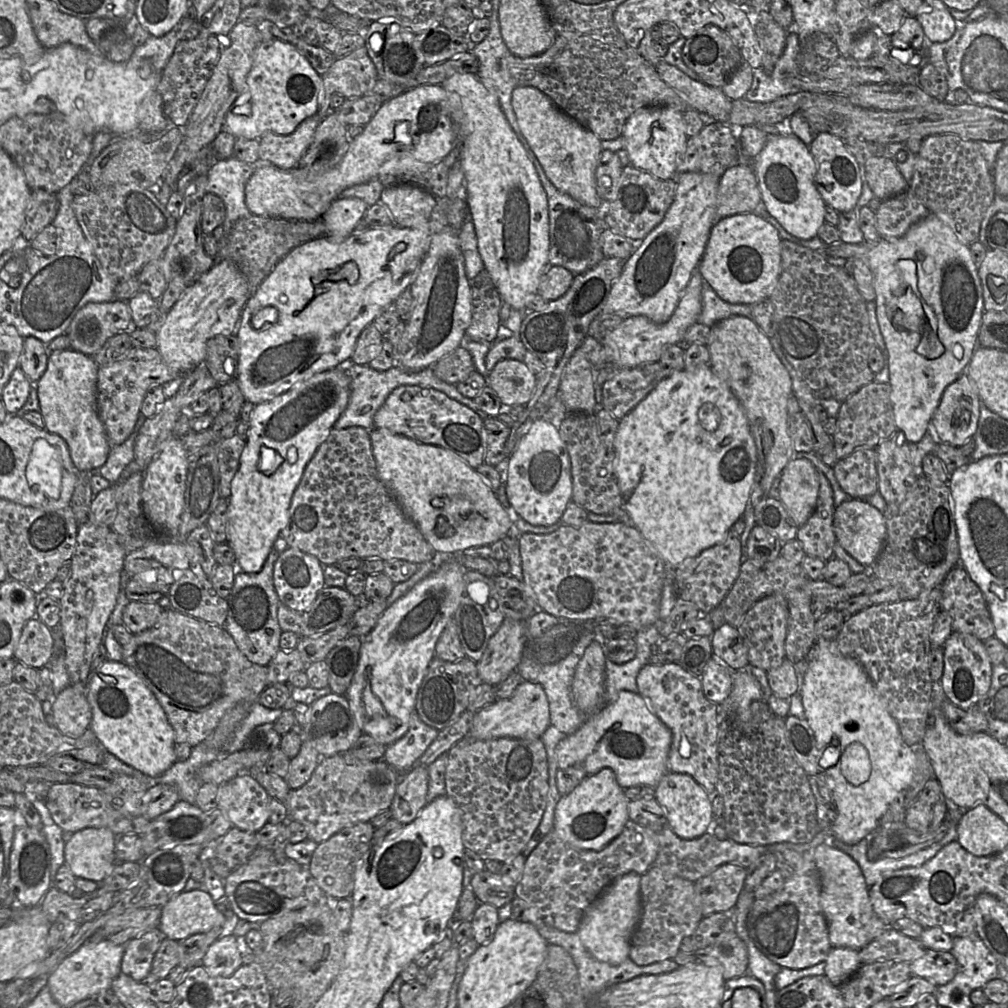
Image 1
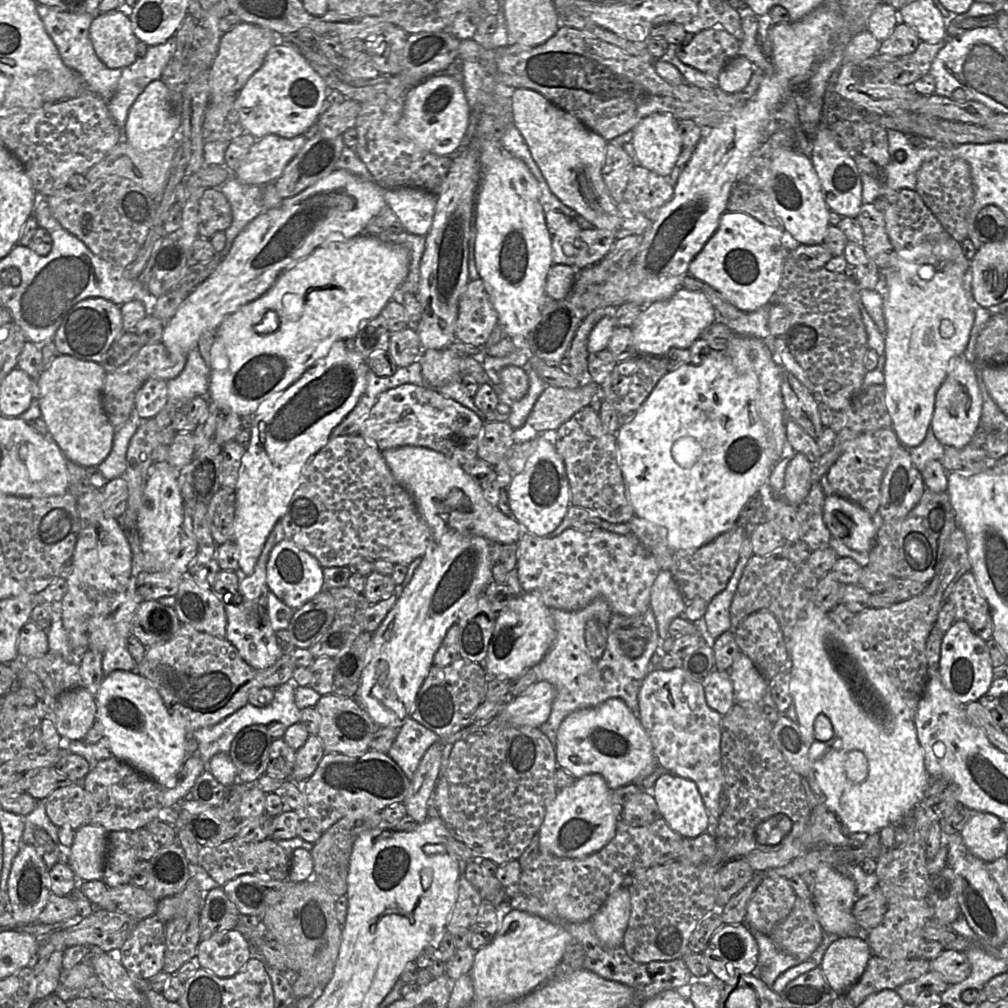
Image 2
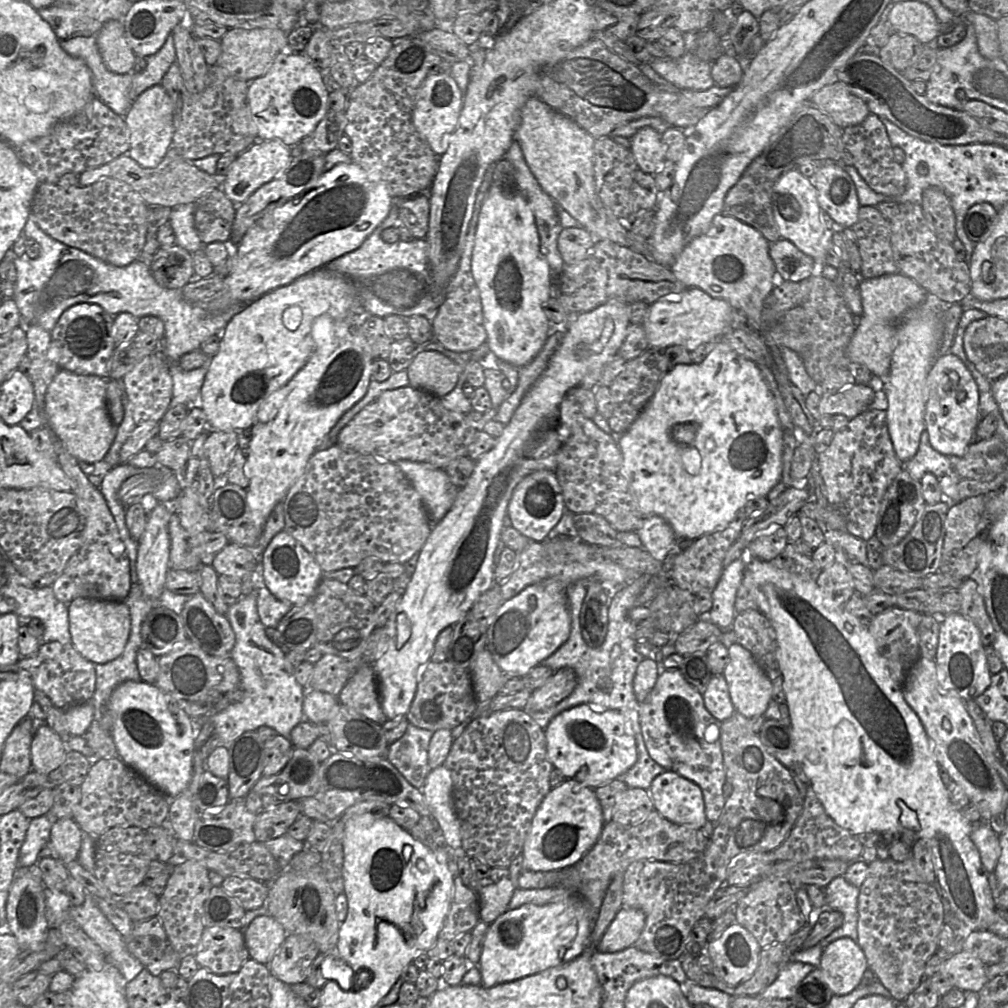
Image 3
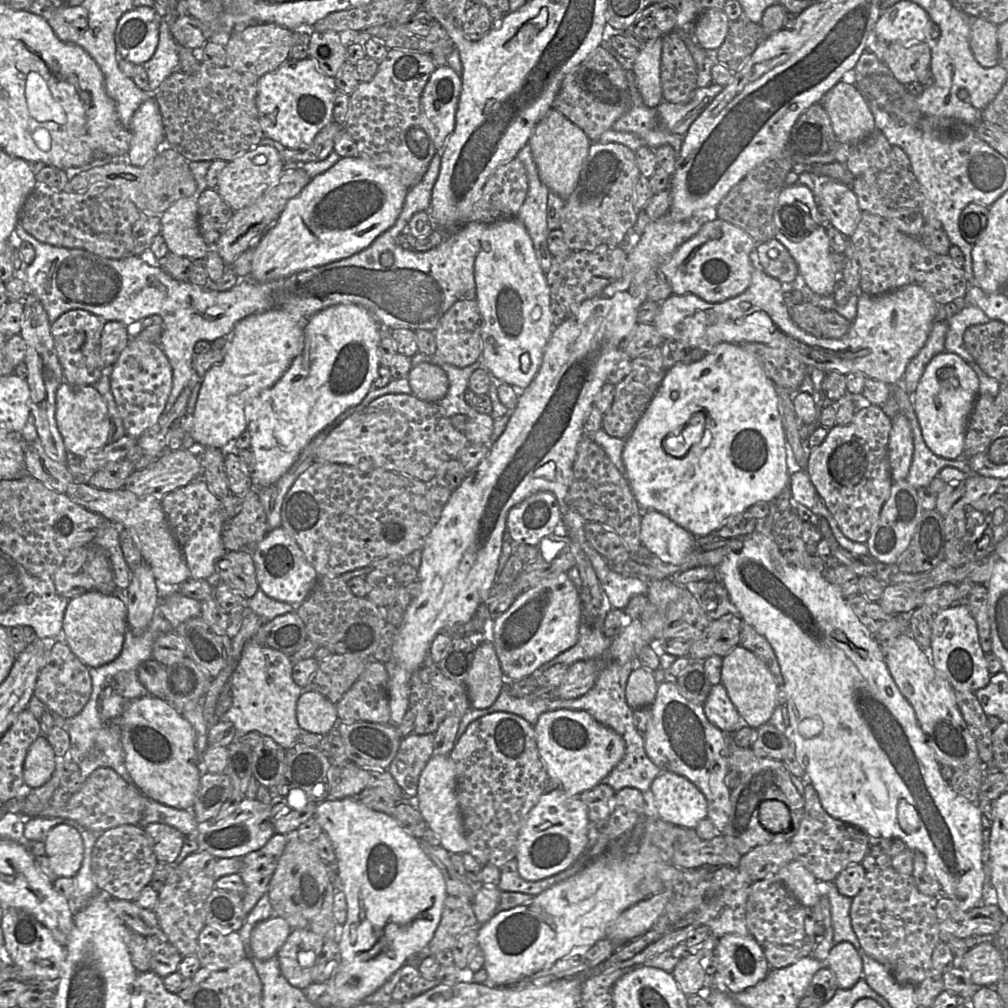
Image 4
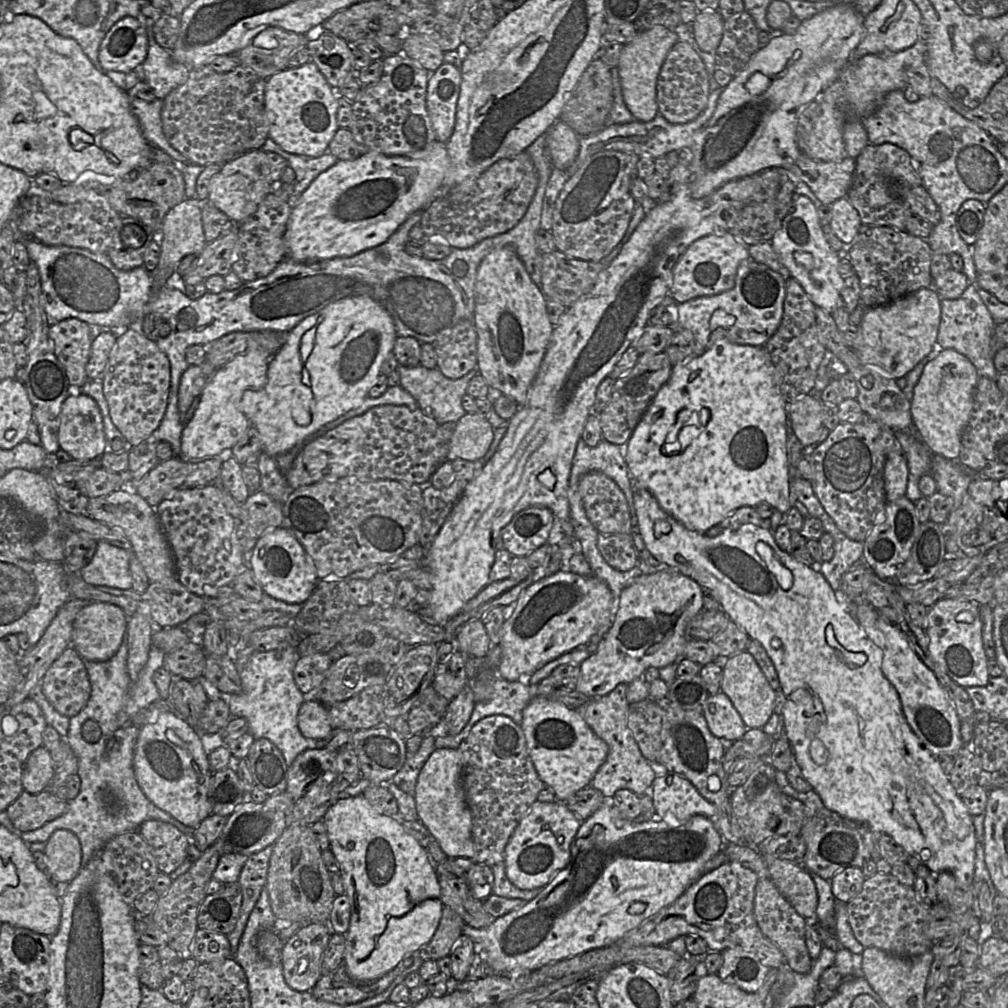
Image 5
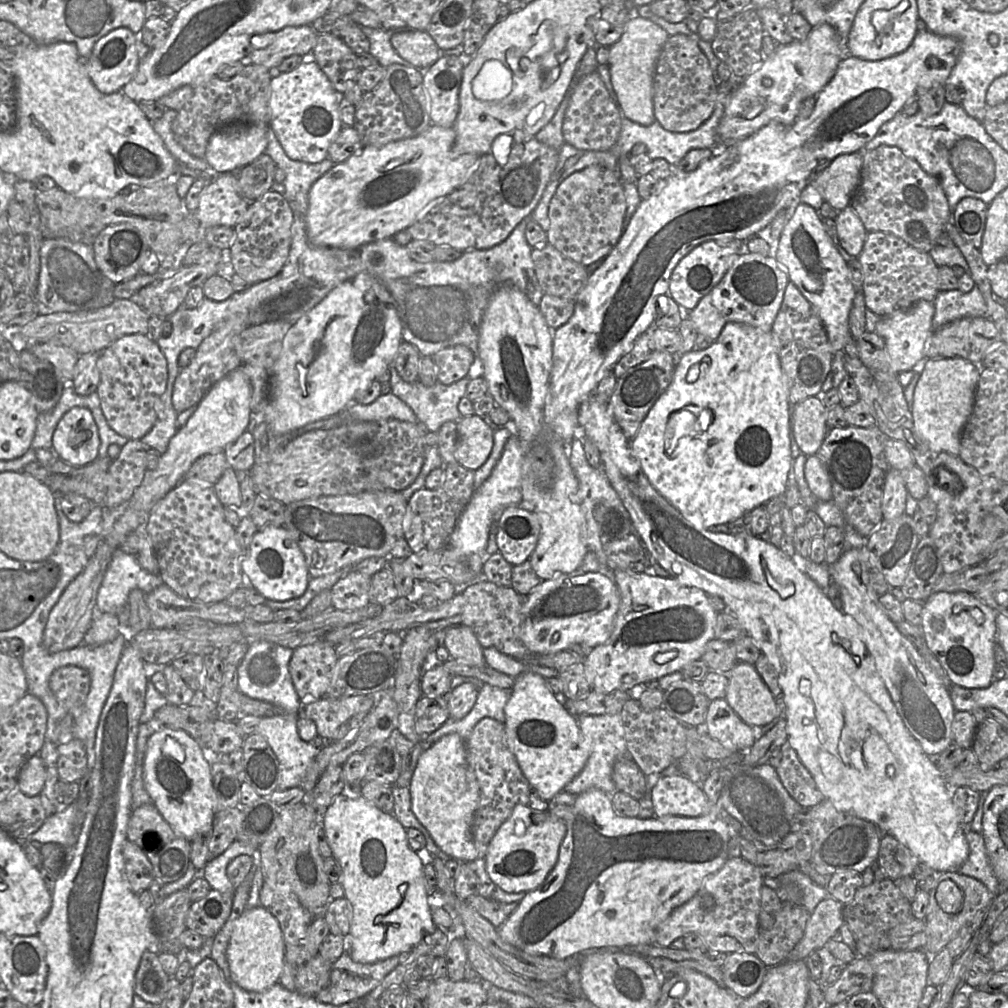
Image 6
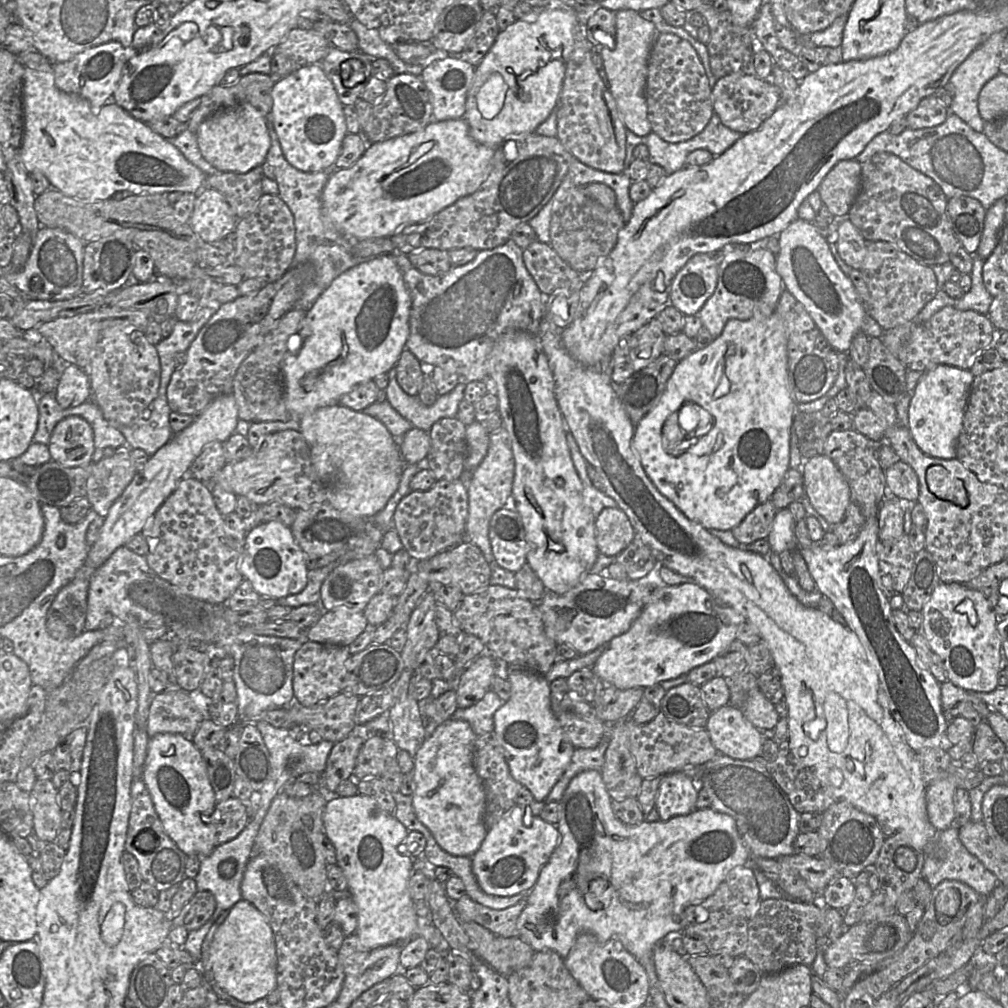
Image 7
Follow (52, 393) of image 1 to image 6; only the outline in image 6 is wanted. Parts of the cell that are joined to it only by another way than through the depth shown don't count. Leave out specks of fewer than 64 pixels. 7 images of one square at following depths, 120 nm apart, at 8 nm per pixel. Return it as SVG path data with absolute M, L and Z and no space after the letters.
M75 406L59 420L52 436L52 449L73 466L84 466L98 457L100 438L91 411Z

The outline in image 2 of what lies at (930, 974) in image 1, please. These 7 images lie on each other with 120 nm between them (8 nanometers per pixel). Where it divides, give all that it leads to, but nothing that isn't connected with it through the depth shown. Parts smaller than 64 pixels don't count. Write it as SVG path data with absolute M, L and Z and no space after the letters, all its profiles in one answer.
M944 950L937 958L930 960L930 971L940 974L949 985L957 984L970 975L971 964L965 953Z

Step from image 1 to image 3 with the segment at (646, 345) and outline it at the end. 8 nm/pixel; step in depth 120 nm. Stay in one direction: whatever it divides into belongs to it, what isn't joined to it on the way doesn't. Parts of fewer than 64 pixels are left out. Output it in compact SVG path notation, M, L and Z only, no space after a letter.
M687 288L681 293L661 297L649 305L643 327L649 348L663 351L671 345L684 346L688 351L699 345L715 342L727 327L742 329L746 317L726 300L713 298L700 288Z

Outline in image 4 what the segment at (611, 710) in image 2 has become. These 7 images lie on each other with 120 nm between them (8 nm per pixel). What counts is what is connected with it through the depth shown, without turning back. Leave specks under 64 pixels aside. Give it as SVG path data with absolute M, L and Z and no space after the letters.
M583 710L545 712L538 718L534 731L548 776L559 780L561 788L570 796L579 796L600 784L625 754L623 737Z

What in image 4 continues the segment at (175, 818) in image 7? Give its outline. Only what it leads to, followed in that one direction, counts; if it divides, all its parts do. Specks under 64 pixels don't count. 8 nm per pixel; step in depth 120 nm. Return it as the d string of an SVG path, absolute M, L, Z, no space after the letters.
M148 695L132 700L126 705L120 715L120 729L125 764L140 792L146 797L178 810L192 809L200 786L203 760L199 762L192 727L182 713L166 700Z

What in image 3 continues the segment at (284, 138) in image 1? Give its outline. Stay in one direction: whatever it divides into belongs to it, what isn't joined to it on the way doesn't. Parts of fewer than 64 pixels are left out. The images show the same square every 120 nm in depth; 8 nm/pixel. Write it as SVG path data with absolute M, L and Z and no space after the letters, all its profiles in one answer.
M257 140L237 155L229 167L220 189L234 204L242 204L257 189L277 177L290 164L293 158L292 147L279 140Z

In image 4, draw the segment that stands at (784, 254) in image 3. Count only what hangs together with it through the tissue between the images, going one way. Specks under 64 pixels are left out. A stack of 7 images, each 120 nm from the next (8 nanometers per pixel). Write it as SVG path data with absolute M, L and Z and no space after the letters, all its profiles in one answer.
M773 238L766 242L757 243L754 250L761 268L771 277L784 285L804 283L799 276L796 261L777 239Z

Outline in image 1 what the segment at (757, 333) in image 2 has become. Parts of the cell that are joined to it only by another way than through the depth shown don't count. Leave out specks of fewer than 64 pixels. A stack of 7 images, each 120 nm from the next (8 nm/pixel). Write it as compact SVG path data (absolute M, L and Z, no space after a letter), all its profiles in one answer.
M703 282L701 290L702 310L698 322L709 327L733 315L751 318L750 304L733 304L721 299L709 284Z

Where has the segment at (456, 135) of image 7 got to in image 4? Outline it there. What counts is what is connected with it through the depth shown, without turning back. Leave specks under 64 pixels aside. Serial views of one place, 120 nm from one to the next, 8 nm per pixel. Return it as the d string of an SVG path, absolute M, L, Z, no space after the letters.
M358 156L340 157L333 167L312 178L299 195L287 202L276 222L255 243L248 278L260 283L276 281L364 250L395 223L408 190L391 169L375 166Z

